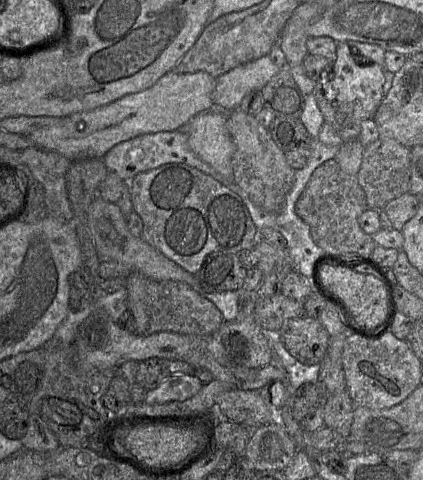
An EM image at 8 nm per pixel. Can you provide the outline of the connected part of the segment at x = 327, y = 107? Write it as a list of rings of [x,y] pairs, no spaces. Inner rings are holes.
[[[338,42],[336,51],[336,59],[330,69],[316,82],[314,95],[324,121],[333,127],[343,141],[350,141],[358,139],[361,123],[374,118],[384,98],[384,68],[377,64],[358,64],[346,42]]]

